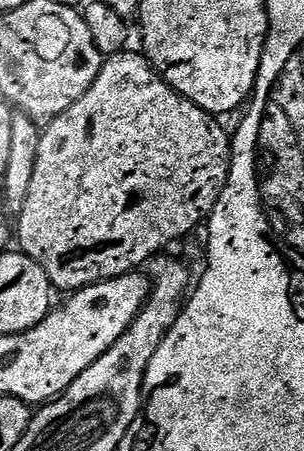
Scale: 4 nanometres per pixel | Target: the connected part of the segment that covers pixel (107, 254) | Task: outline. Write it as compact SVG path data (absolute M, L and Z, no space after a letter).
M124 51L122 53L115 53L111 57L106 58L103 62L103 69L97 75L97 79L93 83L93 87L89 87L89 91L85 91L85 95L77 103L73 103L73 107L66 109L60 117L46 122L45 128L41 132L41 147L37 147L37 167L33 171L33 180L31 186L29 186L29 196L25 199L25 207L17 214L17 245L26 257L33 259L41 267L41 271L45 271L45 275L51 281L52 286L56 290L67 289L66 291L74 291L77 289L84 289L86 285L95 285L99 281L111 281L114 277L124 277L126 273L134 273L150 259L154 253L162 251L166 245L171 245L174 241L182 239L186 233L191 233L195 228L202 226L204 222L211 216L211 212L215 210L215 204L219 201L219 196L223 193L223 188L227 186L227 176L231 170L231 142L232 138L229 133L226 133L221 126L218 125L216 118L212 114L207 113L201 107L197 107L189 99L185 99L181 94L175 92L162 77L159 76L155 66L147 60L146 56L142 52L136 51Z

